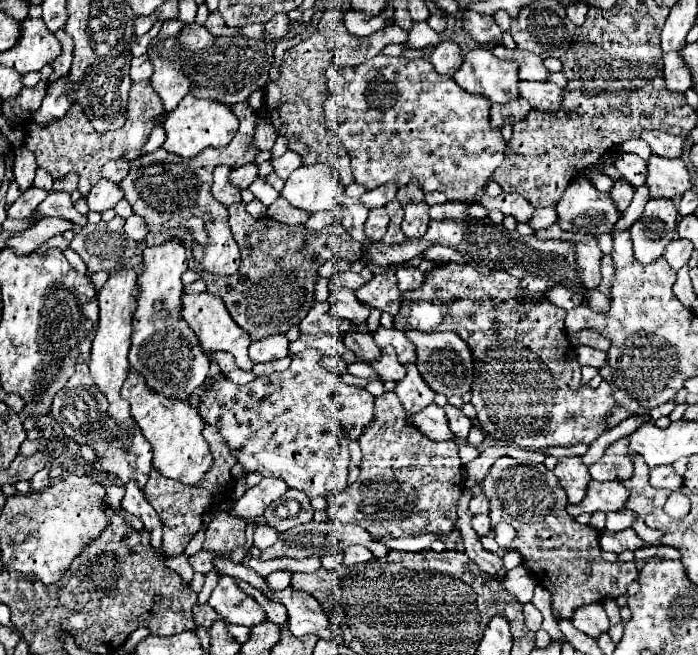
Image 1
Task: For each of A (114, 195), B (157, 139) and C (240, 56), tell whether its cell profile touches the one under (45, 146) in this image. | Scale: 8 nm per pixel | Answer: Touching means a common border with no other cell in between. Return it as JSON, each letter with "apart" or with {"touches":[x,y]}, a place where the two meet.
{"A":{"touches":[92,186]},"B":{"touches":[148,137]},"C":{"touches":[157,94]}}

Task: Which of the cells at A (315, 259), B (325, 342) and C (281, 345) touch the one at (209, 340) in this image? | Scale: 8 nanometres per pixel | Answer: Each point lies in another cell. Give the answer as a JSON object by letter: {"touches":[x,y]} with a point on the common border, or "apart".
{"A":{"touches":[230,314]},"B":"apart","C":{"touches":[248,354]}}

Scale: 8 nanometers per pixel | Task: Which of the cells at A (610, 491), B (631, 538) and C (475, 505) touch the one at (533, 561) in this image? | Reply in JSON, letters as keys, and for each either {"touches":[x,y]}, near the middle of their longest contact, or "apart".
{"A":{"touches":[569,513]},"B":{"touches":[599,541]},"C":{"touches":[488,501]}}

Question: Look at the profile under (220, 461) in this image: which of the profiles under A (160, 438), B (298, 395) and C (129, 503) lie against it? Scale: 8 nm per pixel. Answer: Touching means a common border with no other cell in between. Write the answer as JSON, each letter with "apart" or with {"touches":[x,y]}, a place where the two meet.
{"A":{"touches":[204,474]},"B":{"touches":[224,441]},"C":{"touches":[160,521]}}

